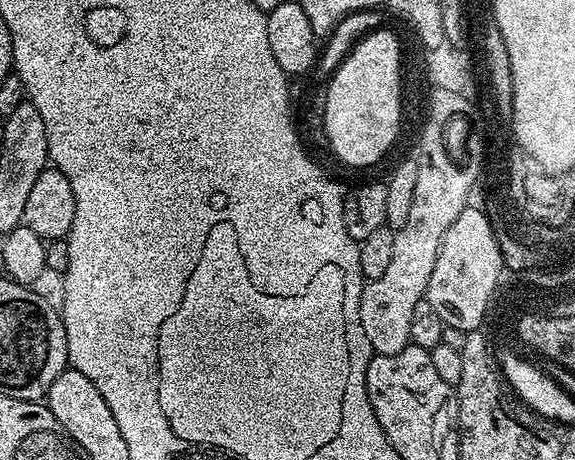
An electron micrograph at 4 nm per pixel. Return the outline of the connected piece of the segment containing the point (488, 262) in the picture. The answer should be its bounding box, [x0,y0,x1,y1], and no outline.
[426,205,504,327]

